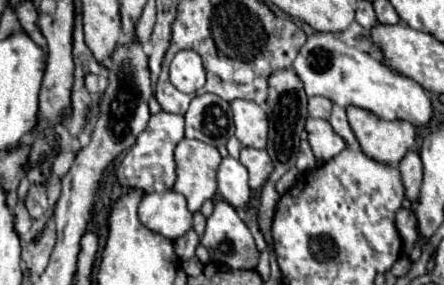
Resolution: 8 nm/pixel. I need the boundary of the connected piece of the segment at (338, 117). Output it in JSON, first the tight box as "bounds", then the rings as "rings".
{"bounds":[328,105,356,145],"rings":[[[334,105],[332,115],[330,115],[328,121],[330,121],[330,125],[334,127],[334,131],[336,131],[348,145],[354,145],[354,143],[356,143],[356,137],[354,137],[354,133],[352,133],[350,125],[348,125],[348,119],[346,119],[346,111],[344,111],[342,107]]]}

